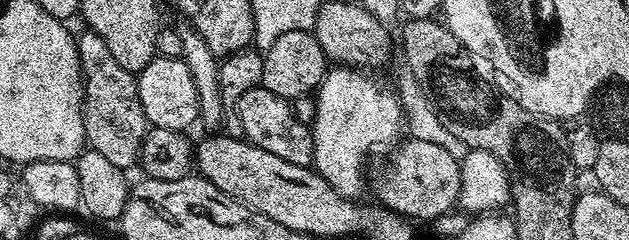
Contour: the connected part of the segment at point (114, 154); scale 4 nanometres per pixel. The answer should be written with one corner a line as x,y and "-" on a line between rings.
83,31
83,34
78,34
75,50
79,52
79,69
83,73
83,126
87,132
86,144
90,148
101,151
101,155
105,155
105,159
109,159
109,163
113,163
117,168
130,170
130,165
134,166
138,162
139,148
149,128
145,115
141,111
136,74
125,71
125,67
121,67
109,55
109,49
96,33

